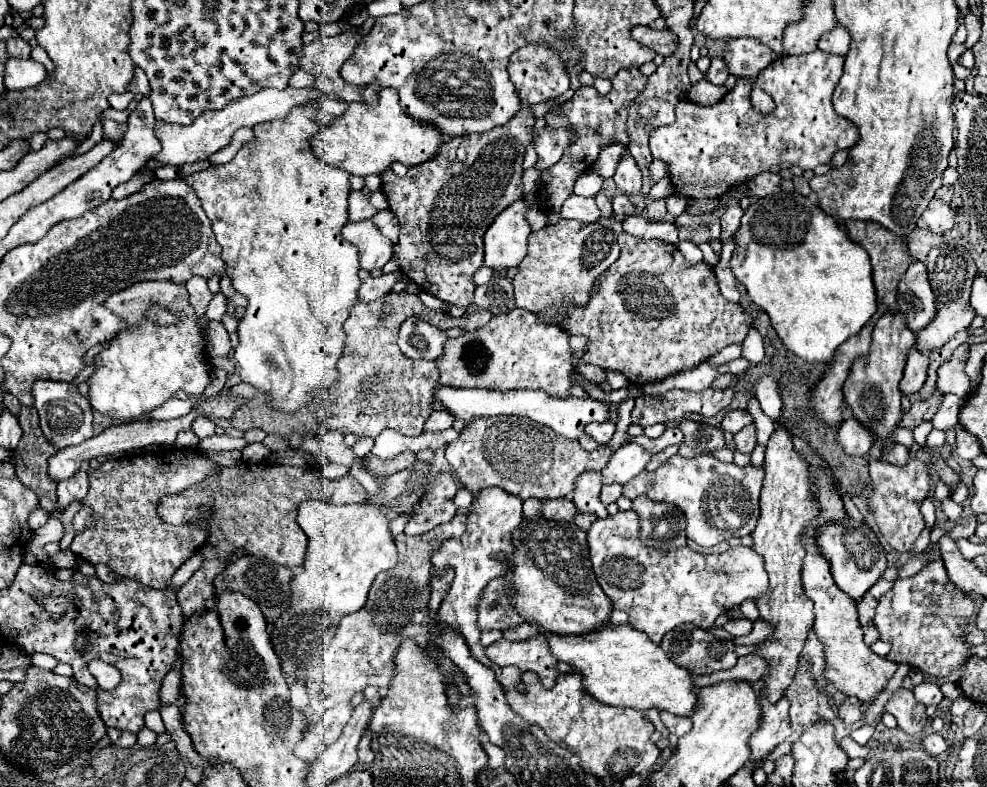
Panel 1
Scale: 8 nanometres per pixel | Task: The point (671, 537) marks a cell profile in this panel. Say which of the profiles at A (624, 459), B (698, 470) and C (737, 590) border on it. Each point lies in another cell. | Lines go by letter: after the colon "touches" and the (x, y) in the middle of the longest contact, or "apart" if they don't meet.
A: apart
B: touches (674, 505)
C: touches (651, 545)

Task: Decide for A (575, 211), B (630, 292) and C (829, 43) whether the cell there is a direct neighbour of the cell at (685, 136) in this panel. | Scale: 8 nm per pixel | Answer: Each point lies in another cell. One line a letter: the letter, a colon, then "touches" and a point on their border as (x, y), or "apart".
A: apart
B: apart
C: touches (830, 53)

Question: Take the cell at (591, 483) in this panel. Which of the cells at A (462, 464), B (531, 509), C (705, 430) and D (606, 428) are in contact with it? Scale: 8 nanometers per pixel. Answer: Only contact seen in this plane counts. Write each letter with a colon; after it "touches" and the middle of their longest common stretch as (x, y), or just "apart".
A: touches (579, 475)
B: apart
C: apart
D: apart

